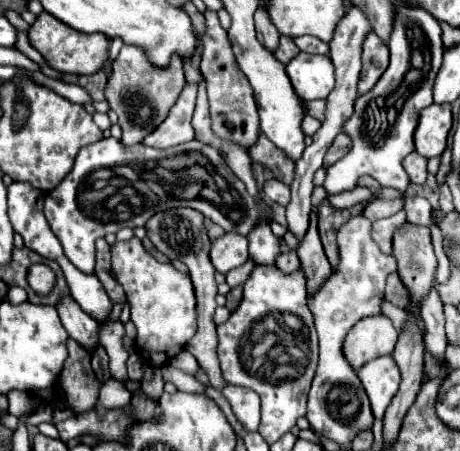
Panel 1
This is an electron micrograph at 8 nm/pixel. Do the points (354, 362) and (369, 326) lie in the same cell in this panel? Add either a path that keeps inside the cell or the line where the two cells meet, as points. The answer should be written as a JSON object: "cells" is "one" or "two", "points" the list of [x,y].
{"cells":"one","points":[[361,344]]}

